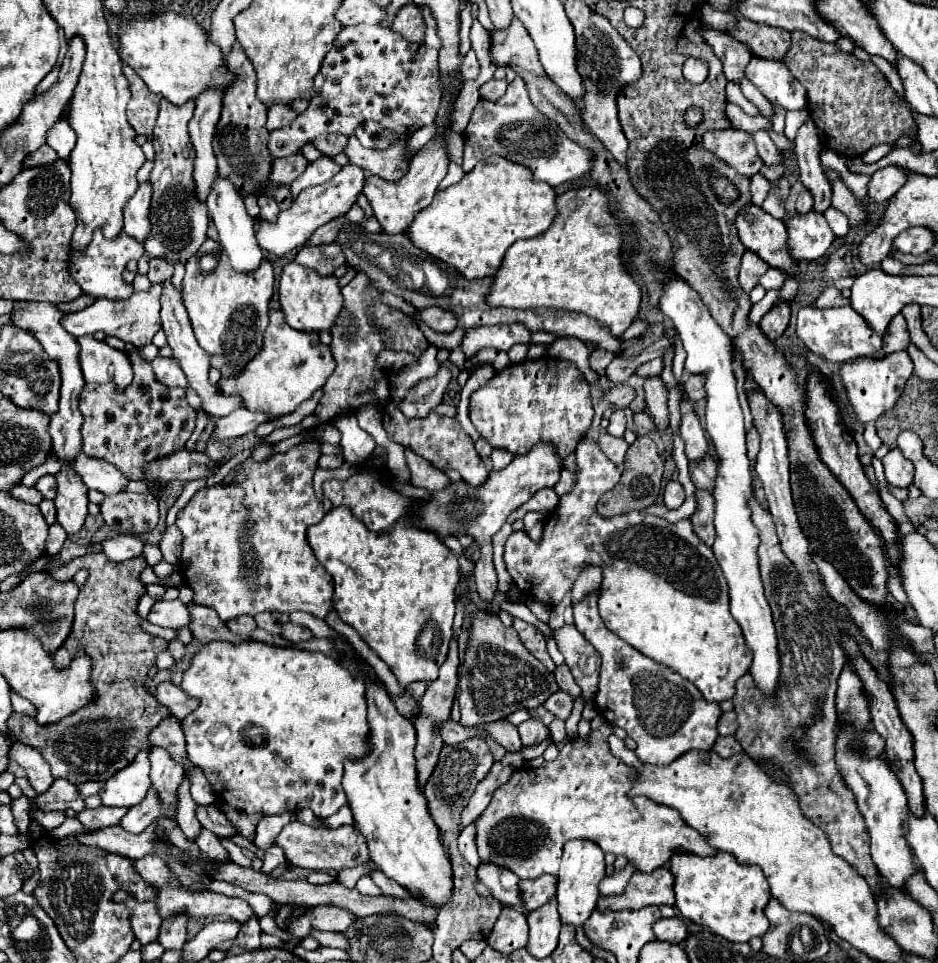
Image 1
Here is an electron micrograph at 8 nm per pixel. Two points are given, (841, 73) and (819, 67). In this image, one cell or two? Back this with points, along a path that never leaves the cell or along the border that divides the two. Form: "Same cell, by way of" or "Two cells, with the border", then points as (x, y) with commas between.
Same cell, by way of (827, 60)

